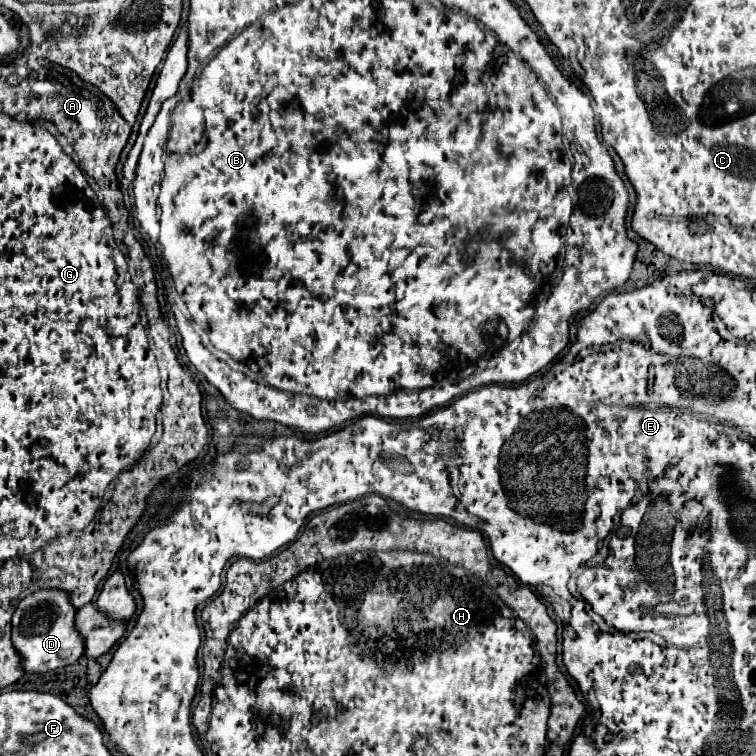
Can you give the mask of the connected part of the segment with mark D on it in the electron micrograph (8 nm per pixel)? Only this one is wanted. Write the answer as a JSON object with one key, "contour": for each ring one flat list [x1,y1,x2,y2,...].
{"contour":[[38,590,26,596,12,614,12,646,20,654,24,674,46,674,56,668,74,664,82,652,82,638,72,630,76,608,70,604,66,592]]}

